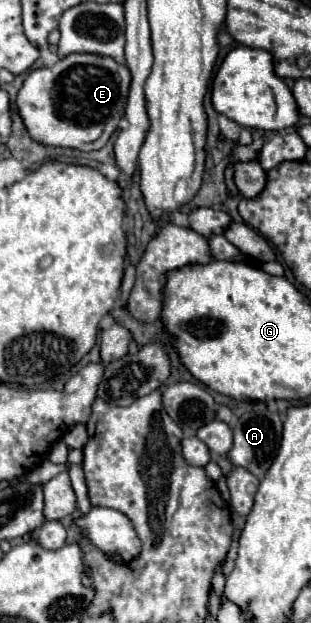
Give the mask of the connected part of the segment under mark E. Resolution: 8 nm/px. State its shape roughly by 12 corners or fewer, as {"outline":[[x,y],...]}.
{"outline":[[72,53],[34,69],[18,111],[42,145],[94,151],[130,71]]}

